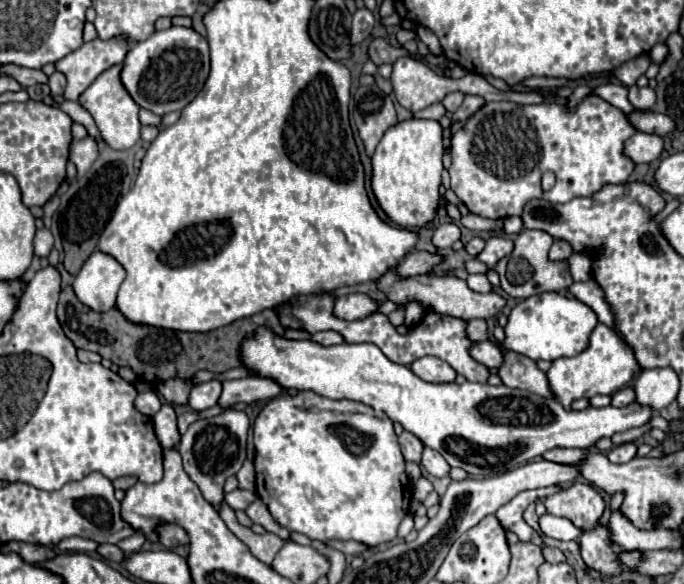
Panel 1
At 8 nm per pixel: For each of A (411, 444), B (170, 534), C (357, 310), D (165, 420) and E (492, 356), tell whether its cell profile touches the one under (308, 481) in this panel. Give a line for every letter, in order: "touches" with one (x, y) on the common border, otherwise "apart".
A: touches (400, 448)
B: apart
C: apart
D: apart
E: apart

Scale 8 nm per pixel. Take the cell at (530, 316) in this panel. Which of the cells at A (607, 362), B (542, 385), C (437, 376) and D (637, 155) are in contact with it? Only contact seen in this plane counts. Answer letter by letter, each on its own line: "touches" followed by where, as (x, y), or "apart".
A: touches (582, 350)
B: touches (520, 354)
C: apart
D: apart

